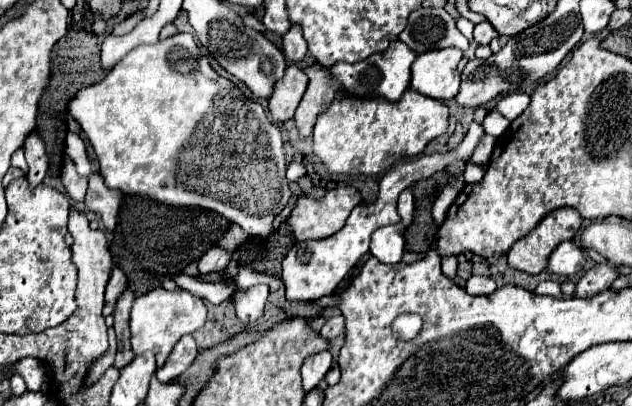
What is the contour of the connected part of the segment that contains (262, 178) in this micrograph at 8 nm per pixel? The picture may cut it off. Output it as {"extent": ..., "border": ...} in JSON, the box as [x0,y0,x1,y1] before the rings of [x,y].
{"extent":[68,33,290,243],"border":[[[190,33],[136,47],[100,83],[80,89],[68,111],[92,143],[108,189],[150,197],[162,205],[216,211],[240,225],[254,243],[272,237],[272,221],[290,199],[280,129],[270,123],[258,101],[240,97],[240,89],[210,67]]]}

